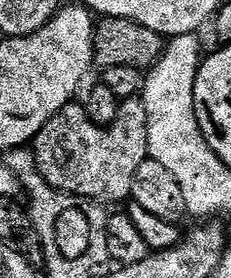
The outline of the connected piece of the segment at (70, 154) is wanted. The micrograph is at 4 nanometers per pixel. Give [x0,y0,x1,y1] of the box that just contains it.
[30,97,148,204]

